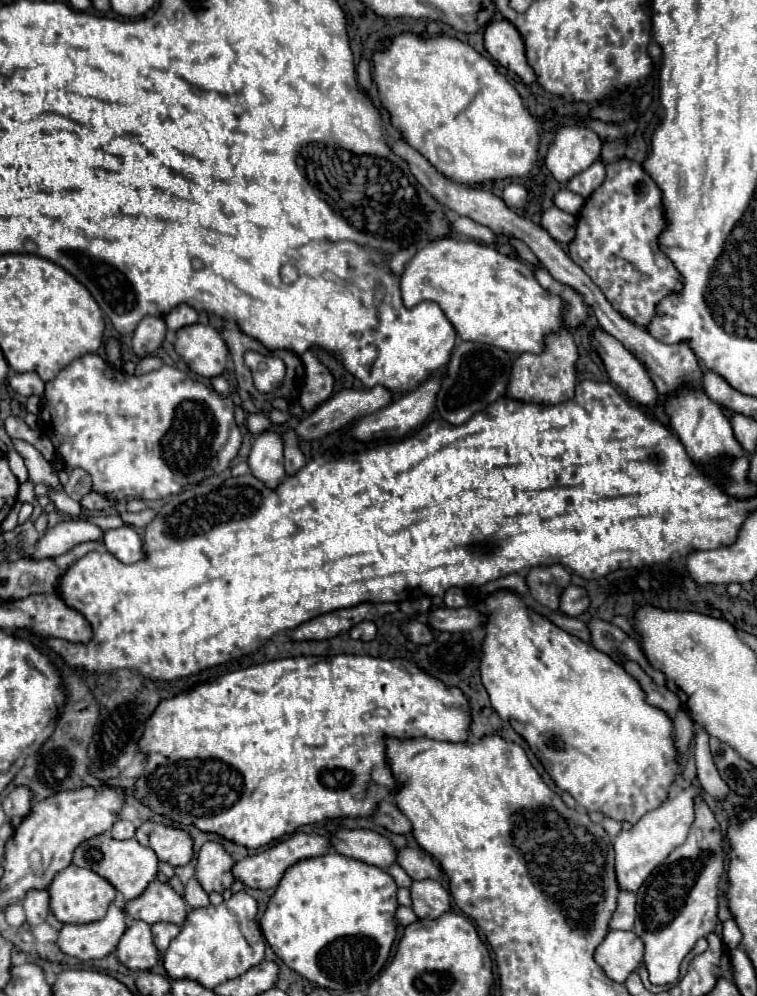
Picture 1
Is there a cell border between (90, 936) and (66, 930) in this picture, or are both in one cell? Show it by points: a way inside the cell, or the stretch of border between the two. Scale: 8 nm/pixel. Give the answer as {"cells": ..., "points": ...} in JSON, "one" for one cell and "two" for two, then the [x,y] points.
{"cells":"one","points":[[78,935]]}

